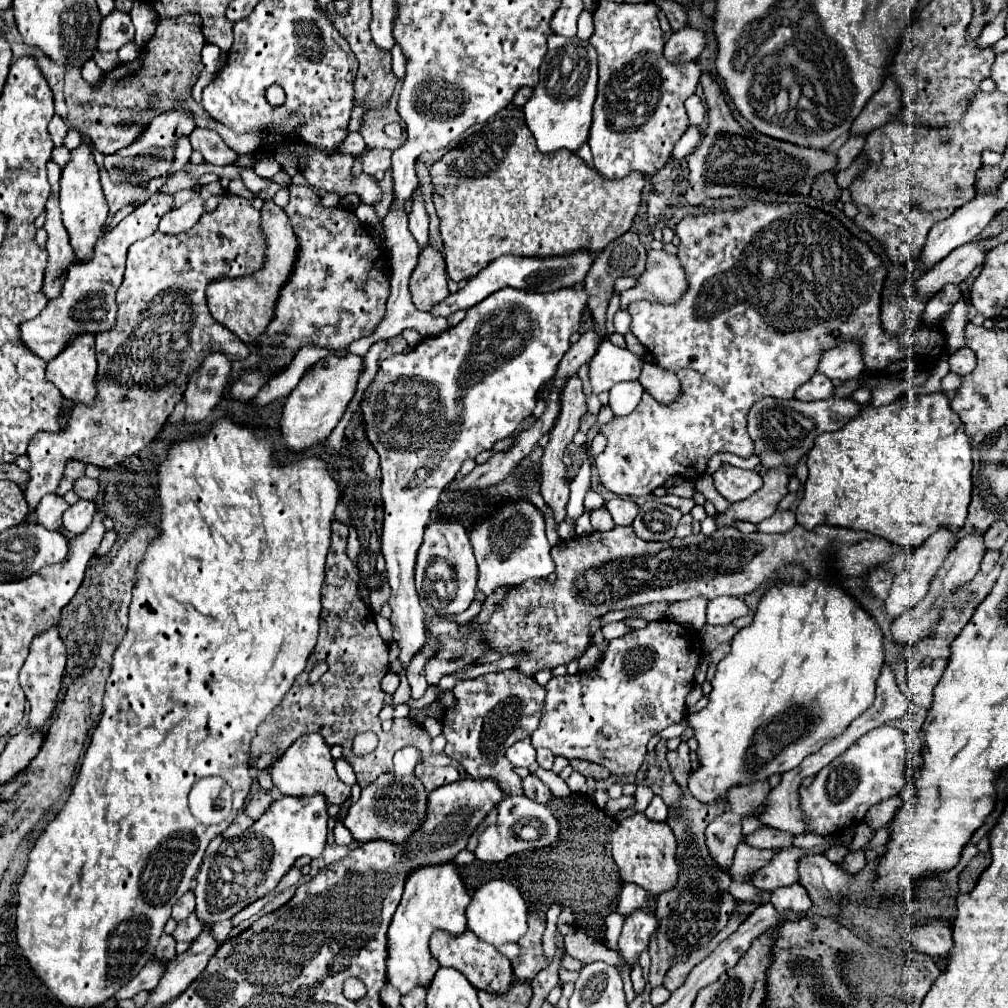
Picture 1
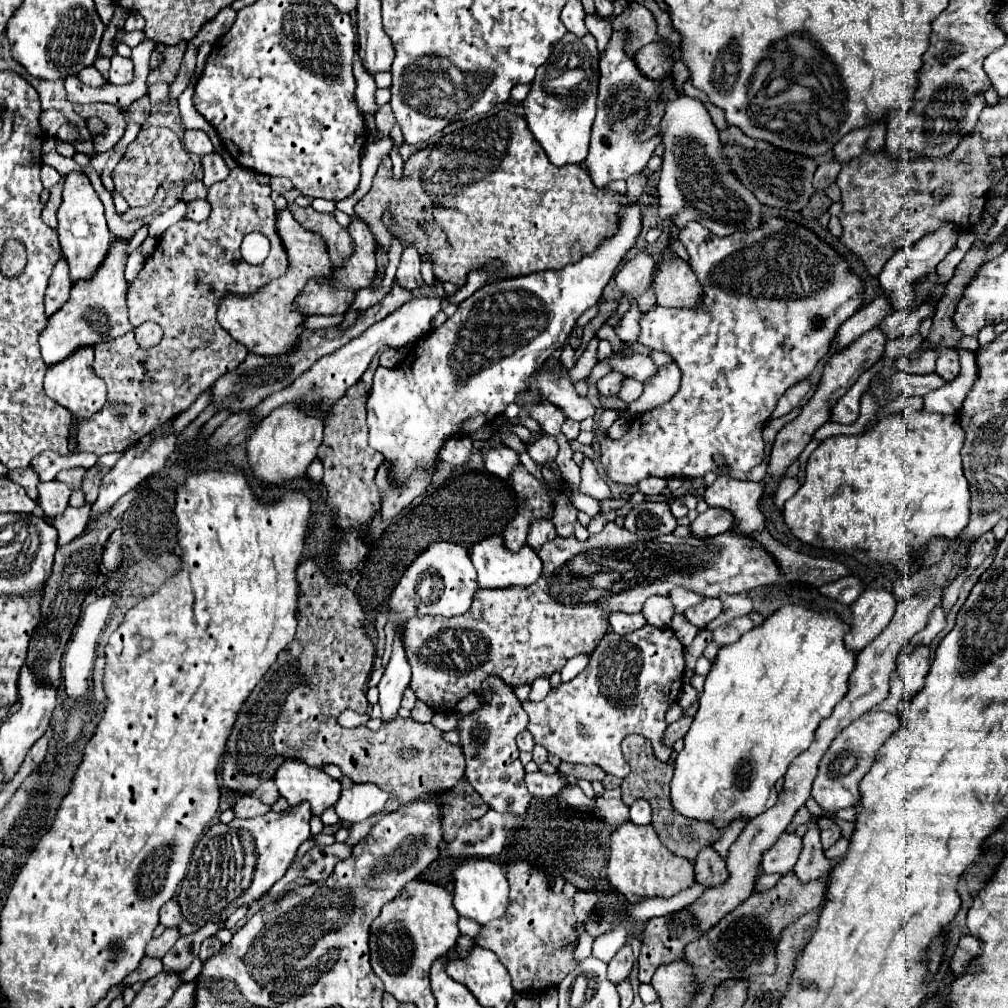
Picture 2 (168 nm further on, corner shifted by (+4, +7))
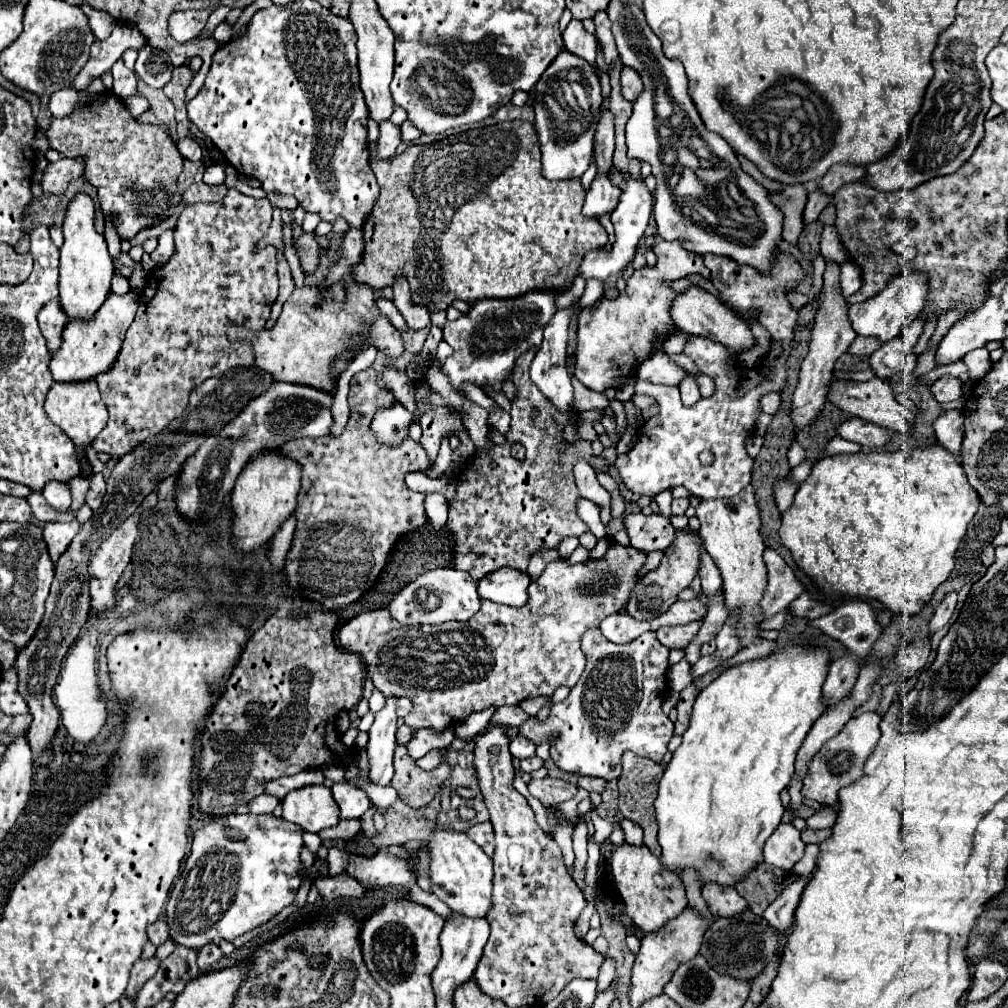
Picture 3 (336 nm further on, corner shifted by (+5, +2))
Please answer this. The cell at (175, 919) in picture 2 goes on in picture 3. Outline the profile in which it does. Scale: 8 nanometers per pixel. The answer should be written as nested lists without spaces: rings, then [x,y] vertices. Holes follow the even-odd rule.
[[[157,920],[155,924],[151,924],[151,926],[147,928],[147,936],[149,936],[149,942],[151,942],[153,946],[161,946],[161,944],[169,938],[165,920]]]

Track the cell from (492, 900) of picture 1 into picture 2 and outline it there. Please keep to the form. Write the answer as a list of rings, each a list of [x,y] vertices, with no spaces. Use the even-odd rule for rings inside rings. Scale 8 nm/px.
[[[472,859],[462,863],[454,871],[454,907],[462,917],[474,919],[480,925],[486,925],[492,919],[500,919],[506,915],[508,907],[508,879],[500,865],[486,859]]]

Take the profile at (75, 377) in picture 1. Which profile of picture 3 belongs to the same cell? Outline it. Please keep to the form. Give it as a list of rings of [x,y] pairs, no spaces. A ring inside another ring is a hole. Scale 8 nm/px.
[[[89,380],[85,384],[83,382],[81,384],[53,384],[53,388],[47,394],[45,410],[49,414],[49,420],[55,426],[59,426],[79,448],[89,446],[107,424],[107,406],[101,400],[97,382],[93,382],[93,380]]]

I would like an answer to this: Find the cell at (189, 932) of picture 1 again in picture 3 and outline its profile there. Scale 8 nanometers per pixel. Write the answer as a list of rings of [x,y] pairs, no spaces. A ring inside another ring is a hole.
[[[151,958],[151,960],[137,960],[137,964],[133,964],[133,968],[131,968],[131,978],[129,978],[129,984],[127,984],[123,996],[129,998],[129,1000],[135,1000],[137,992],[143,988],[143,984],[149,978],[153,978],[157,968],[159,968],[159,962],[155,958]]]

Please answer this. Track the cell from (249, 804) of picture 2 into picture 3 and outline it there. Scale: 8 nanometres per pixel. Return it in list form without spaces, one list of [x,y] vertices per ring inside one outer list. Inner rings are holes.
[[[265,792],[265,794],[257,796],[257,798],[253,798],[249,802],[249,808],[251,808],[253,814],[263,814],[263,812],[273,812],[277,804],[279,804],[277,796],[267,796],[267,792]]]

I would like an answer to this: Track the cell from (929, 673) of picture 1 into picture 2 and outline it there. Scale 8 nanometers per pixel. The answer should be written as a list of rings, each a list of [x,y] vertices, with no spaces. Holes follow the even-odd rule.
[[[916,647],[910,655],[898,657],[896,671],[904,681],[904,695],[912,699],[926,683],[926,675],[930,671],[930,649]]]

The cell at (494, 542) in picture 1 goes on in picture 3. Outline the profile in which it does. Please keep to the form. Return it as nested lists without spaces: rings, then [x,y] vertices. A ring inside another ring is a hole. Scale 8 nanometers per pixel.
[[[499,568],[479,580],[479,594],[497,604],[523,606],[527,602],[527,588],[531,580],[525,572],[515,568]]]

